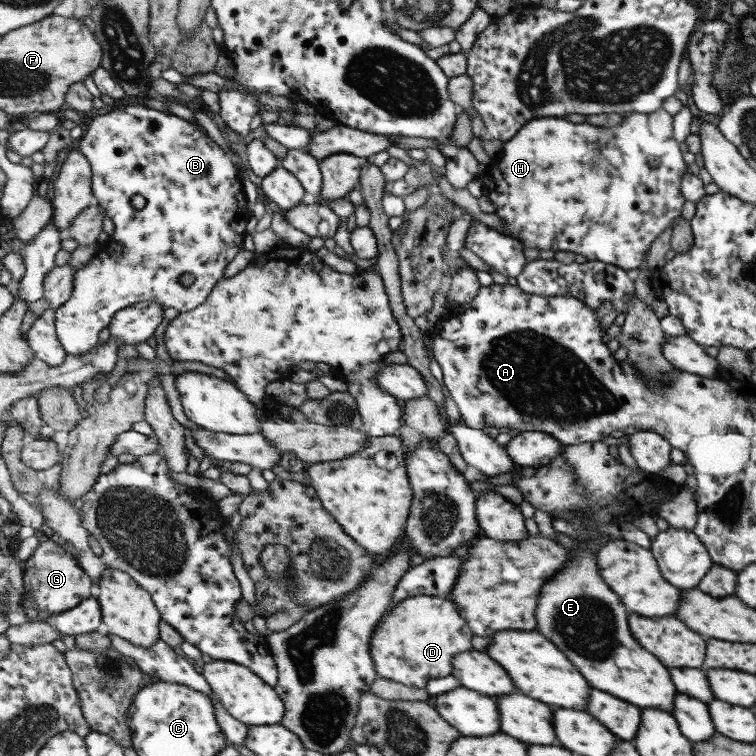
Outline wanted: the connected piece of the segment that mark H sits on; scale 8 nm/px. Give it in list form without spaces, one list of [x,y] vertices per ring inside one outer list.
[[[659,108],[655,110],[655,112],[650,114],[640,114],[640,113],[631,113],[626,114],[625,121],[621,123],[621,125],[613,128],[605,128],[594,126],[593,124],[573,124],[573,122],[569,122],[566,118],[563,117],[555,117],[555,118],[535,118],[535,120],[529,122],[529,124],[525,124],[525,128],[521,130],[519,134],[515,138],[511,138],[503,145],[503,150],[499,155],[499,159],[496,161],[496,166],[493,167],[491,170],[488,170],[487,173],[481,177],[481,184],[483,186],[484,192],[488,200],[493,204],[494,213],[497,214],[504,222],[505,222],[505,229],[506,232],[503,234],[509,235],[510,237],[515,237],[519,239],[525,246],[535,248],[535,249],[545,249],[545,250],[552,250],[552,251],[571,251],[575,254],[581,254],[587,258],[589,261],[601,261],[606,262],[607,264],[614,264],[624,268],[628,273],[632,274],[633,270],[637,267],[641,266],[642,262],[645,260],[645,254],[651,244],[653,239],[658,234],[661,234],[663,230],[665,230],[666,226],[669,224],[669,220],[673,220],[673,218],[678,218],[680,216],[681,205],[683,201],[685,201],[684,196],[680,190],[681,180],[684,176],[685,164],[683,164],[683,160],[681,160],[681,152],[679,152],[679,144],[675,142],[673,136],[671,136],[671,116],[669,116],[668,112],[665,111],[663,108]]]

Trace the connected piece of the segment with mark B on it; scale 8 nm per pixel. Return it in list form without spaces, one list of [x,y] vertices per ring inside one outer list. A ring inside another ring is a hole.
[[[123,105],[120,108],[112,108],[107,114],[95,116],[88,119],[84,125],[84,134],[78,142],[81,152],[89,159],[92,164],[92,186],[96,196],[97,203],[105,210],[105,213],[114,222],[114,233],[107,243],[101,247],[97,255],[89,262],[88,265],[76,270],[73,285],[73,294],[71,298],[56,309],[56,331],[61,344],[69,355],[87,354],[99,345],[99,334],[101,330],[111,324],[113,317],[120,310],[127,309],[128,306],[136,305],[145,300],[154,300],[160,302],[164,309],[175,308],[180,313],[184,313],[204,304],[208,300],[209,294],[216,288],[216,284],[223,280],[227,266],[233,262],[233,258],[243,250],[243,240],[247,234],[247,222],[251,220],[247,196],[243,192],[243,181],[239,177],[239,170],[235,166],[234,159],[230,153],[225,152],[205,130],[195,126],[189,120],[179,118],[177,114],[159,112],[147,105]],[[141,195],[146,200],[146,205],[141,209],[133,208],[133,196]],[[187,272],[194,274],[196,279],[193,284],[183,286],[181,276]]]

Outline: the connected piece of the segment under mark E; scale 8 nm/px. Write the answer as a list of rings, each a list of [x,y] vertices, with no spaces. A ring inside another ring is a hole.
[[[585,548],[573,550],[573,562],[544,586],[536,615],[539,631],[581,666],[581,674],[593,682],[593,687],[640,708],[670,713],[677,697],[672,676],[656,655],[646,651],[631,633],[625,604],[600,574],[597,558],[593,560],[597,554]]]

